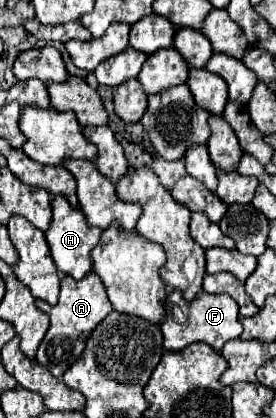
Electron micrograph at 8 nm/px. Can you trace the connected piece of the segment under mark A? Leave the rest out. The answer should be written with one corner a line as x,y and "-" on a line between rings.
94,272
88,274
86,278
82,278
80,282
64,276
62,284
60,284
58,304
48,306
46,302
36,300
36,308
50,316
50,328
38,346
36,362
40,362
44,368
48,368
56,378
62,378
64,370
68,370
68,366
72,366
72,362
76,362
76,358
80,358
80,354
84,352
84,342
88,340
88,334
92,334
92,330
114,310
106,296
104,284
100,282
100,278

